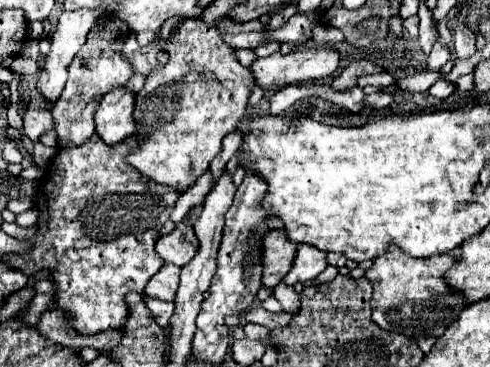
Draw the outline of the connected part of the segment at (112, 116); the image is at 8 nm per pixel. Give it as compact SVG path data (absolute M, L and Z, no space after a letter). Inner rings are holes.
M116 88L102 96L102 102L94 114L94 130L108 146L114 146L134 134L134 98L136 96L124 88Z

